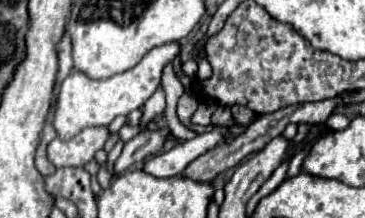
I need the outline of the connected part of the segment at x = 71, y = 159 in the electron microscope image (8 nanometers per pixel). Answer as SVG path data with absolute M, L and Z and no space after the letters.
M94 126L94 128L82 130L80 134L76 134L70 140L54 138L48 144L48 160L56 168L84 166L94 158L94 154L98 150L104 148L110 134L112 132L108 130L108 126Z

